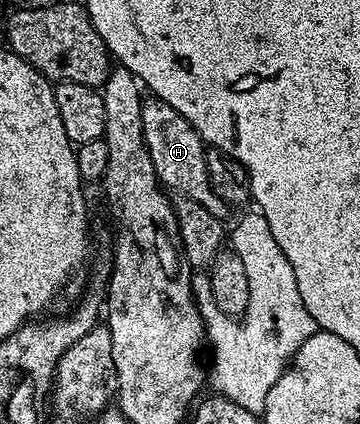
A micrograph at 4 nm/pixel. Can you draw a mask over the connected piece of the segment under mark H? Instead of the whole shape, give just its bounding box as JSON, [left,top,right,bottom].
[141,97,229,220]

